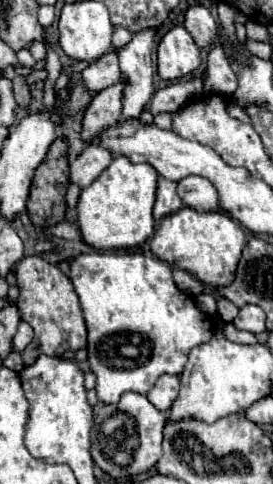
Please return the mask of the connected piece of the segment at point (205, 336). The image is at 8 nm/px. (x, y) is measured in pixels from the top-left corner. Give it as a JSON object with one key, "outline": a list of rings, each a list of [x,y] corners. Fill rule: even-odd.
{"outline":[[[142,253],[78,255],[70,261],[68,277],[72,279],[88,327],[88,363],[96,375],[96,395],[104,405],[118,403],[120,395],[126,391],[146,395],[164,373],[180,375],[190,349],[210,341],[214,333],[210,317],[194,305],[190,295],[182,293],[174,285],[172,267],[158,257],[146,257]]]}

